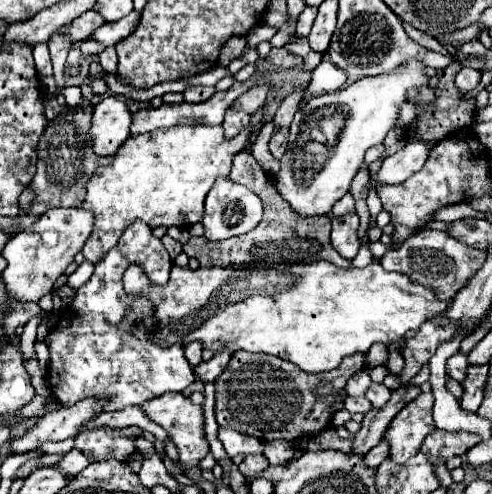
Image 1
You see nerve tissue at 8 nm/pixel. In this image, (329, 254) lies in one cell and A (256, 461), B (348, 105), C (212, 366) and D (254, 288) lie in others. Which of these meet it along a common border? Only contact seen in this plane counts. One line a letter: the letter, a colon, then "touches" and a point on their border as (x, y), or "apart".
A: apart
B: touches (291, 205)
C: apart
D: touches (278, 263)

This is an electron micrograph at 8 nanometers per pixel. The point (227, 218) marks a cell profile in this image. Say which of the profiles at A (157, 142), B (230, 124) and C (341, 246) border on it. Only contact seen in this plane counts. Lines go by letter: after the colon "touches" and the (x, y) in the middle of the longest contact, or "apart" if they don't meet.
A: touches (208, 192)
B: apart
C: apart

